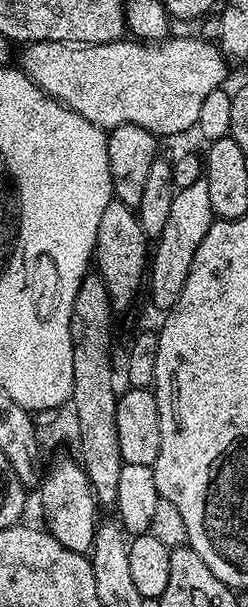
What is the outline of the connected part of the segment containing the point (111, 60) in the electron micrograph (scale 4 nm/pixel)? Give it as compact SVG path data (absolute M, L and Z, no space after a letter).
M175 36L157 42L143 42L137 38L123 38L113 40L107 44L81 44L80 42L36 42L35 44L26 44L23 47L22 64L20 63L21 71L26 73L26 76L37 86L46 91L47 96L53 100L60 101L67 108L72 109L76 114L80 114L84 118L88 118L88 122L92 122L97 128L109 130L116 126L124 126L125 124L135 124L136 126L144 126L144 130L148 130L153 136L165 138L165 136L178 136L181 132L186 132L197 125L200 118L200 108L202 107L205 98L213 91L221 89L226 83L226 64L228 65L227 57L223 56L219 45L206 40L197 40L194 36Z

